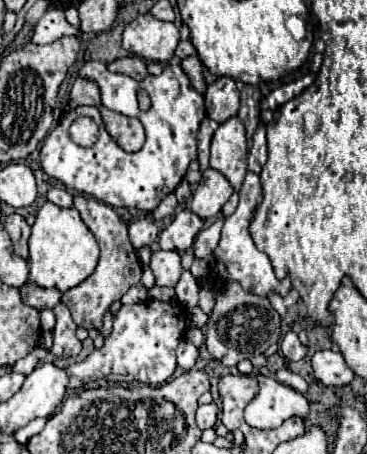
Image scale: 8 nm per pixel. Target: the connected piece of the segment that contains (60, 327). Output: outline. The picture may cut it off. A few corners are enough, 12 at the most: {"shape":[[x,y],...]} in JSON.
{"shape":[[57,305],[53,329],[55,357],[75,357],[81,341],[67,307]]}

